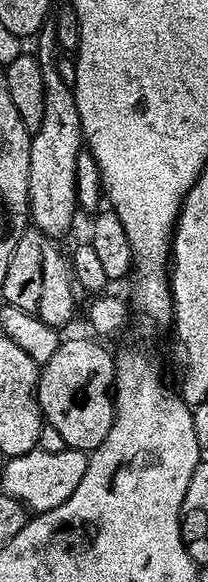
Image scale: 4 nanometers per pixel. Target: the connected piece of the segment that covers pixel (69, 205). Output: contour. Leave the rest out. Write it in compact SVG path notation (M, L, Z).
M53 23L43 25L36 37L38 65L44 74L44 119L40 130L30 137L31 158L28 165L29 219L37 231L45 236L59 238L74 224L77 200L77 156L83 147L80 114L76 110L73 87L58 69L58 39Z

